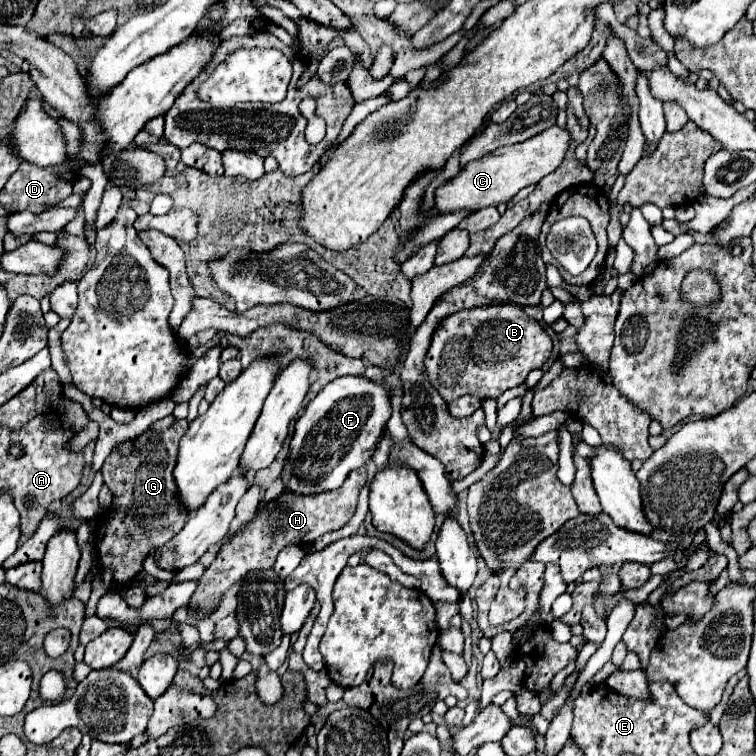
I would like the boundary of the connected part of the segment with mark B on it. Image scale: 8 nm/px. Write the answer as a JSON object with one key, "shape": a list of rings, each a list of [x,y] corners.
{"shape":[[[492,304],[462,310],[442,320],[426,354],[426,370],[446,402],[464,394],[498,398],[504,390],[524,382],[530,370],[542,368],[552,354],[552,338],[540,322],[516,304]]]}

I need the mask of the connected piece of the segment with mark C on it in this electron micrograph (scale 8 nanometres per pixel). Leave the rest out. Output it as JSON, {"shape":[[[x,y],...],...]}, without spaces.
{"shape":[[[552,126],[542,134],[528,138],[526,142],[498,148],[482,160],[472,160],[470,164],[466,164],[466,168],[458,172],[458,176],[446,180],[446,184],[436,188],[434,200],[438,212],[446,214],[446,212],[460,212],[460,210],[480,210],[486,206],[498,206],[502,202],[508,202],[524,186],[540,182],[540,178],[556,170],[568,150],[568,144],[570,144],[568,130]]]}

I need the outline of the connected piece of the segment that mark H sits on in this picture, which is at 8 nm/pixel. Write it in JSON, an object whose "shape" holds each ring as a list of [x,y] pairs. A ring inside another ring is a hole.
{"shape":[[[356,468],[350,472],[350,476],[344,480],[342,488],[338,490],[326,490],[318,492],[316,496],[298,496],[296,492],[284,490],[276,500],[260,504],[256,514],[242,524],[242,528],[222,544],[222,548],[216,552],[214,562],[206,568],[204,576],[200,578],[198,592],[190,598],[190,612],[196,620],[208,618],[214,608],[220,604],[224,598],[226,590],[230,590],[240,576],[244,576],[252,568],[272,568],[276,554],[288,546],[288,544],[298,544],[298,546],[308,546],[312,544],[318,536],[342,528],[352,514],[356,512],[358,506],[358,494],[362,486],[366,484],[366,470]]]}

